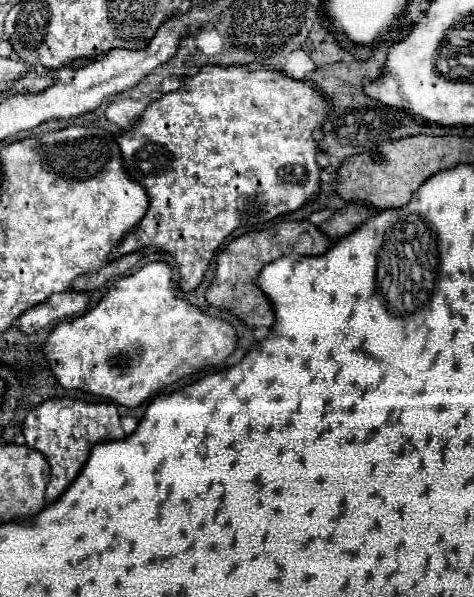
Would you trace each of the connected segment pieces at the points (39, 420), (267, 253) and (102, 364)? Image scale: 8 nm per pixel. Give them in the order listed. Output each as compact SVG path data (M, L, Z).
M68 397L48 399L40 403L38 407L34 407L22 423L22 433L26 437L26 445L30 449L40 451L50 463L52 475L50 475L50 483L46 489L48 503L54 503L70 487L70 483L76 479L76 475L86 463L86 453L96 443L124 439L116 405L84 403L78 399L68 399Z
M280 221L270 231L250 231L226 245L224 251L216 257L216 271L214 279L206 291L206 301L212 307L220 307L238 319L242 319L248 327L270 327L274 323L274 311L272 305L266 303L264 293L256 287L256 277L260 269L282 255L322 255L332 245L332 239L328 239L324 233L318 231L316 225L310 221Z
M158 261L118 279L92 311L72 321L58 323L46 339L44 357L52 369L52 375L64 389L80 389L84 393L108 397L118 405L134 409L152 399L154 393L160 393L164 387L184 377L206 369L224 367L234 349L234 327L222 319L202 313L184 299L178 299L172 289L172 267Z

